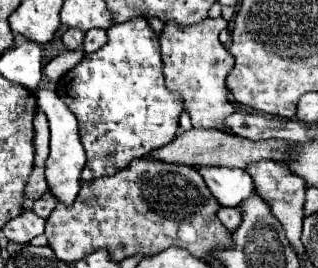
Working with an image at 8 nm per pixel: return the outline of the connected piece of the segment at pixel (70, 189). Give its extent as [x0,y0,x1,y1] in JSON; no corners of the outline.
[35,86,85,204]

